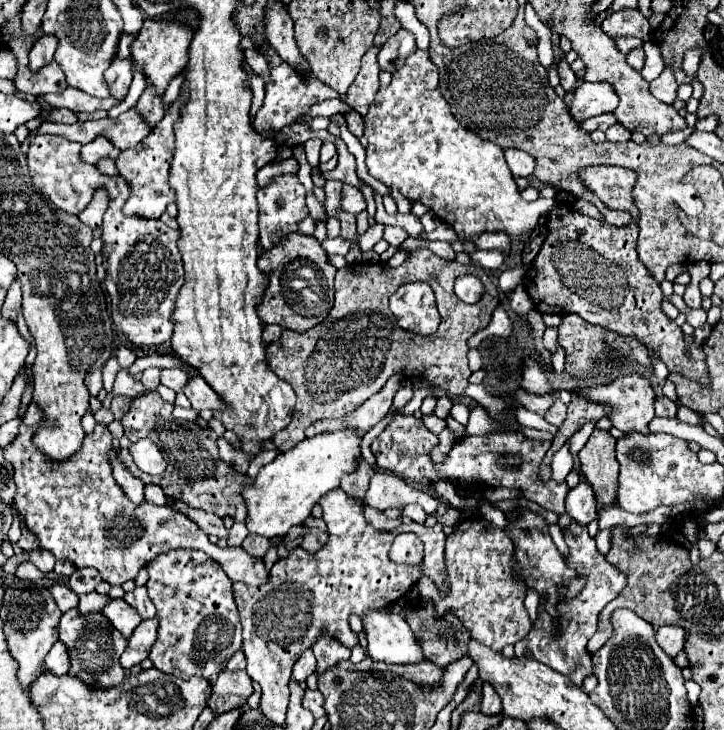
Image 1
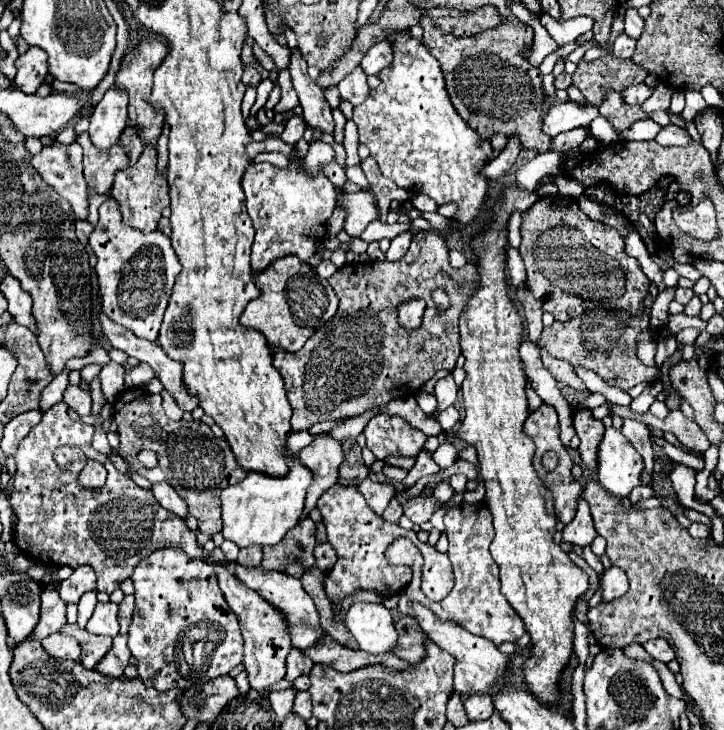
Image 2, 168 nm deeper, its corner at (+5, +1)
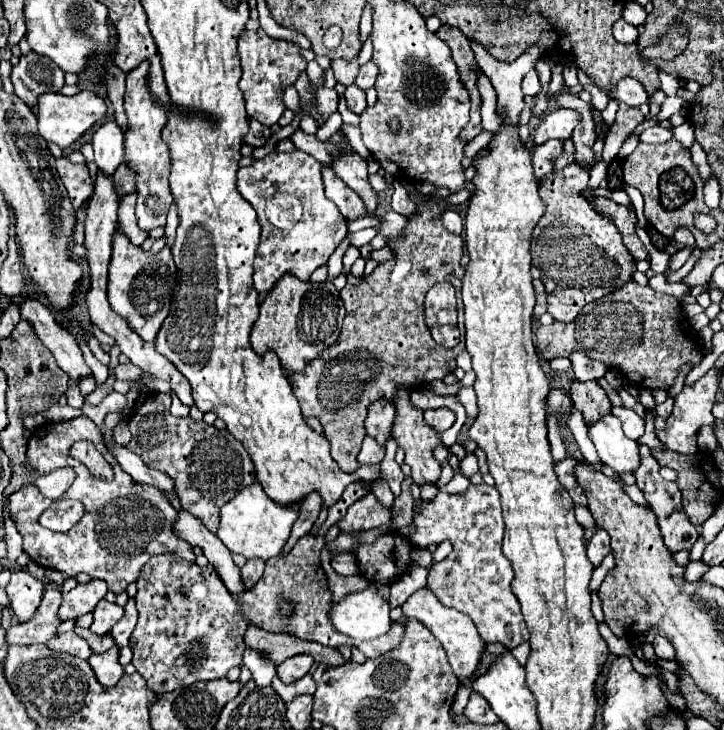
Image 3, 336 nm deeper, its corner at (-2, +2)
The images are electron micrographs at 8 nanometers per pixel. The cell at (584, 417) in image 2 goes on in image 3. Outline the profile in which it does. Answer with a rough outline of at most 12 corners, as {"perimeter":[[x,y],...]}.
{"perimeter":[[573,382],[571,400],[587,426],[611,412],[597,382]]}

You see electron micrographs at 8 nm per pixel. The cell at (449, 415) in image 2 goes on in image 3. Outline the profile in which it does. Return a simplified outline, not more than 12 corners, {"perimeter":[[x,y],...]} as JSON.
{"perimeter":[[449,408],[425,410],[425,420],[437,432],[453,426]]}

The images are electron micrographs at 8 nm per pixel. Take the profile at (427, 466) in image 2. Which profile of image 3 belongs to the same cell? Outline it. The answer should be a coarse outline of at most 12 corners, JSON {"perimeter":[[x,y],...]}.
{"perimeter":[[497,488],[417,502],[427,588],[509,650],[529,632],[501,552]]}

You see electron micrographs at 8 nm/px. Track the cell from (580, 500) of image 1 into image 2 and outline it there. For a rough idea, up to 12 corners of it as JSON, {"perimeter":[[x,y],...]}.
{"perimeter":[[578,501],[572,523],[564,527],[564,541],[588,547],[596,529],[588,503]]}

